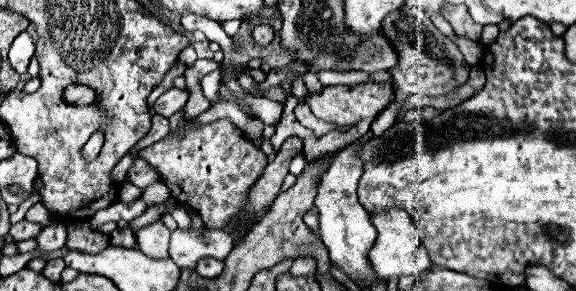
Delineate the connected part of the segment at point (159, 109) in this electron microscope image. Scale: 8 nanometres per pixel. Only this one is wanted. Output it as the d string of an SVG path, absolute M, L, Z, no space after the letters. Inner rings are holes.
M170 88L166 90L154 104L154 112L160 116L172 116L178 110L182 110L188 102L188 90L180 90L180 88Z

